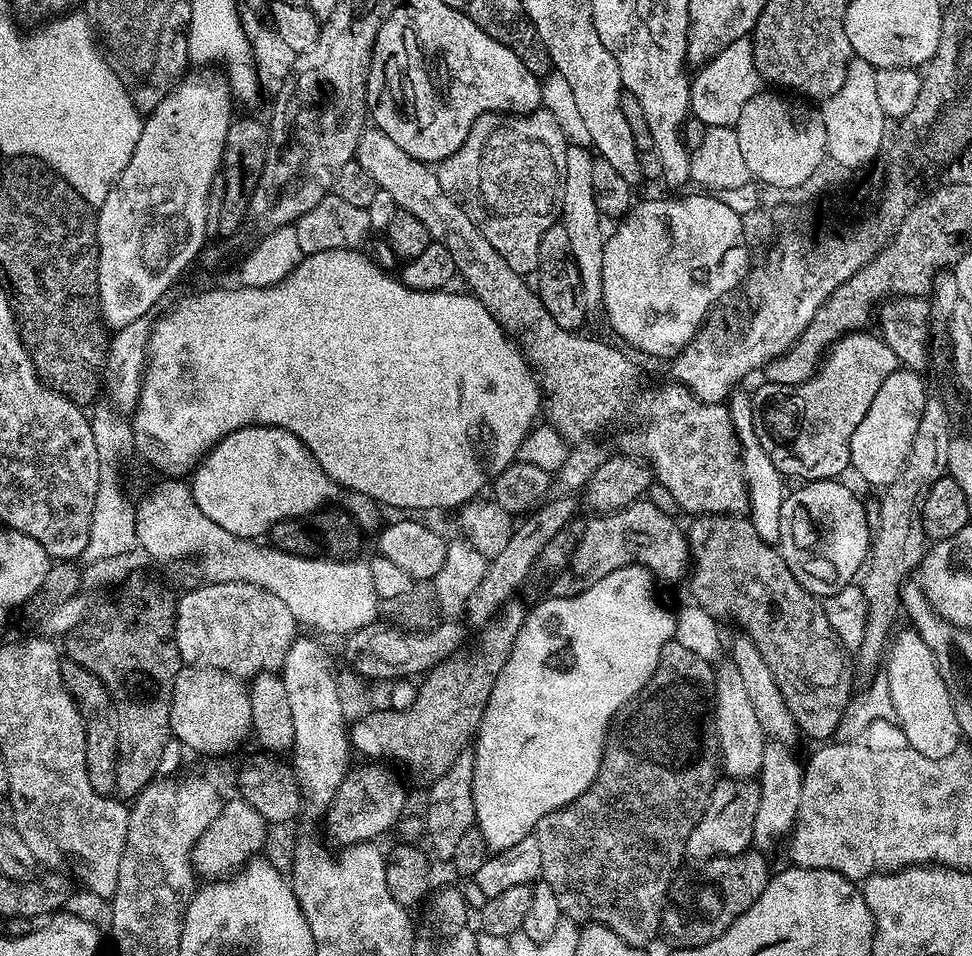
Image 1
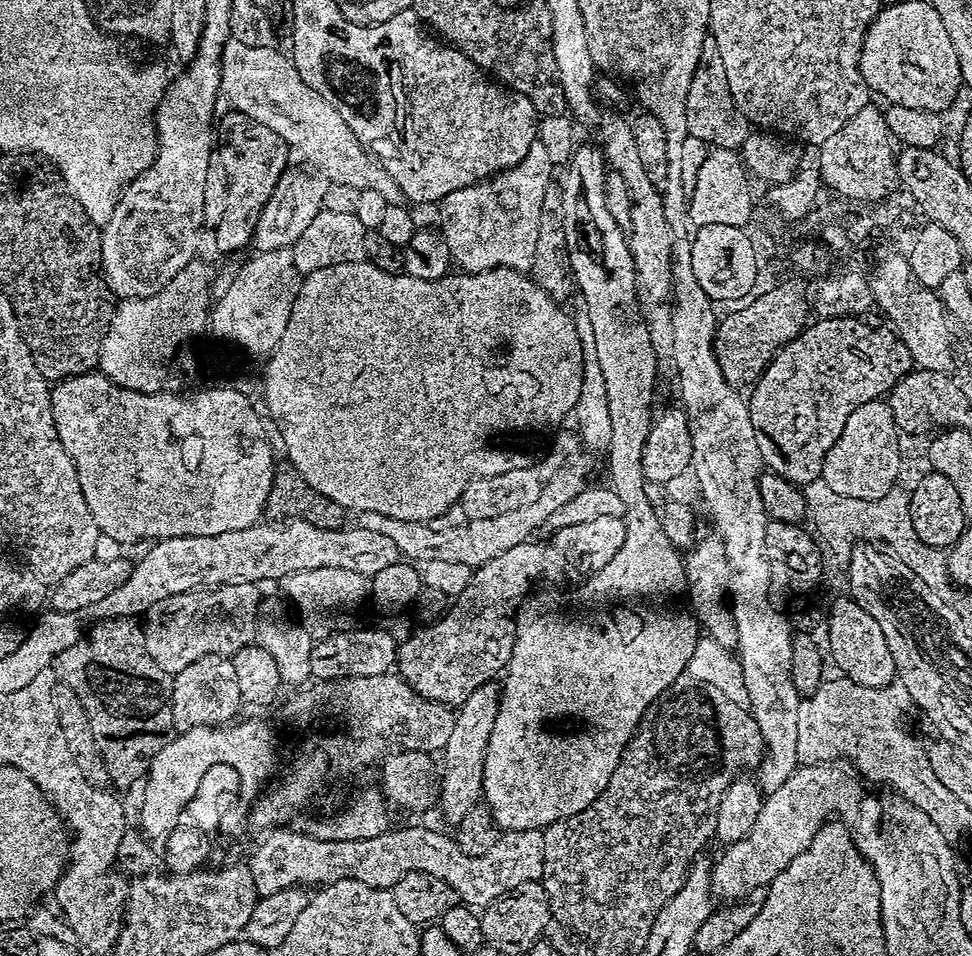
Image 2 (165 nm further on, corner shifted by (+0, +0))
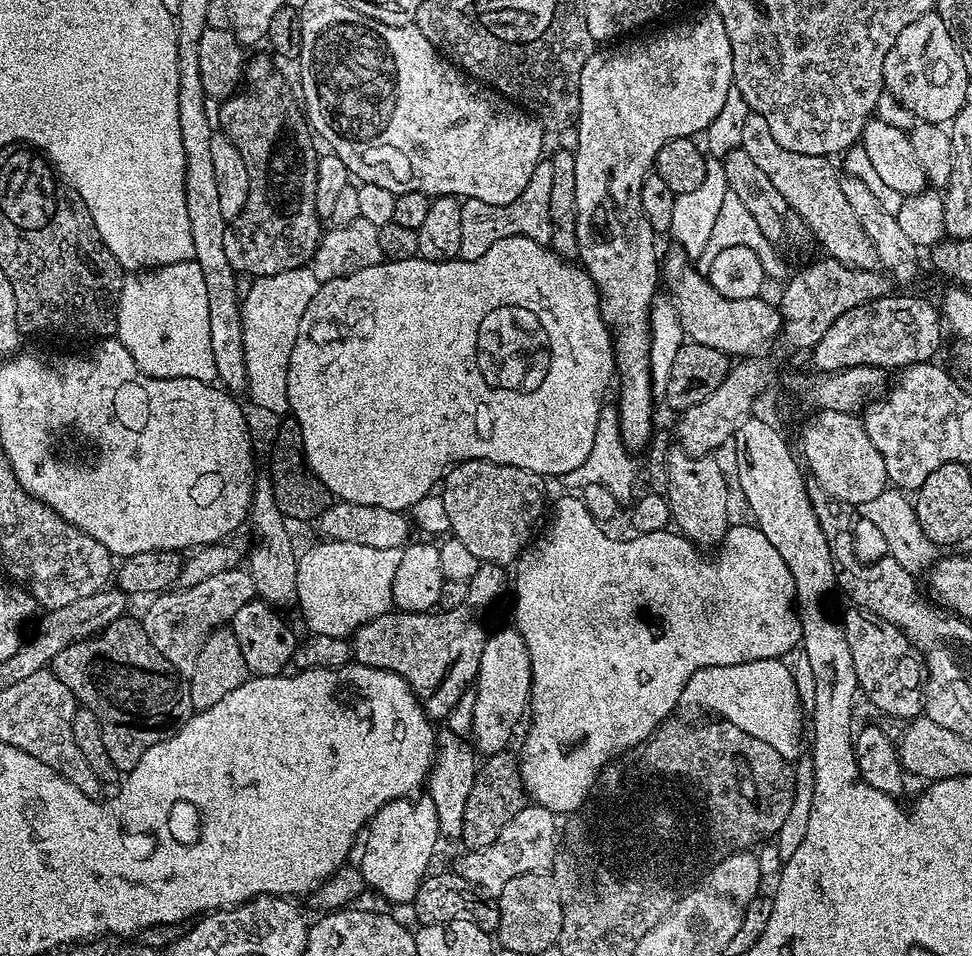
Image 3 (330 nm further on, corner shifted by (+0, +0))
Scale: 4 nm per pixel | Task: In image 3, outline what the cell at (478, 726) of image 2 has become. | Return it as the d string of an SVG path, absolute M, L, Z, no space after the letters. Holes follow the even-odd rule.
M515 627L500 628L488 637L482 650L480 669L474 681L471 739L477 753L503 752L512 740L512 731L525 719L532 699L530 650Z

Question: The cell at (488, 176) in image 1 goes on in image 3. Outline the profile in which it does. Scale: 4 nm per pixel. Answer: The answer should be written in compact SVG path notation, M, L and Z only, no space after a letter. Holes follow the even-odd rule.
M541 159L534 170L526 190L506 206L490 206L486 202L465 199L460 205L462 210L462 246L459 259L473 260L482 258L494 242L511 236L525 236L534 242L548 246L552 243L552 224L550 218L550 189L554 183L554 170L551 159Z

